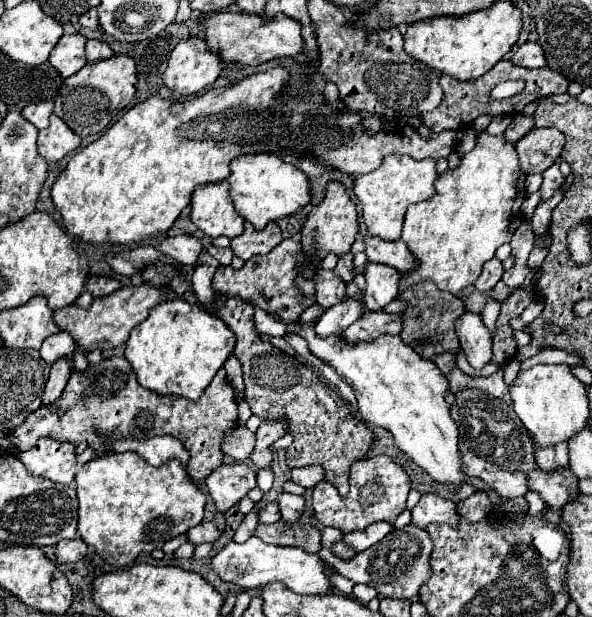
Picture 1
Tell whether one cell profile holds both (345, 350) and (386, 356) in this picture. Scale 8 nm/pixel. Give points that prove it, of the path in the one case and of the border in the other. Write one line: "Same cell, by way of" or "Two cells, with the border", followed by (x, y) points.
Same cell, by way of (365, 354)

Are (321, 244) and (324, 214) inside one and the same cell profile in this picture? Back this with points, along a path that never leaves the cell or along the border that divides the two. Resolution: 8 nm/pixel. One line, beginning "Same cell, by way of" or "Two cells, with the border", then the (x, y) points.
Same cell, by way of (321, 229)

